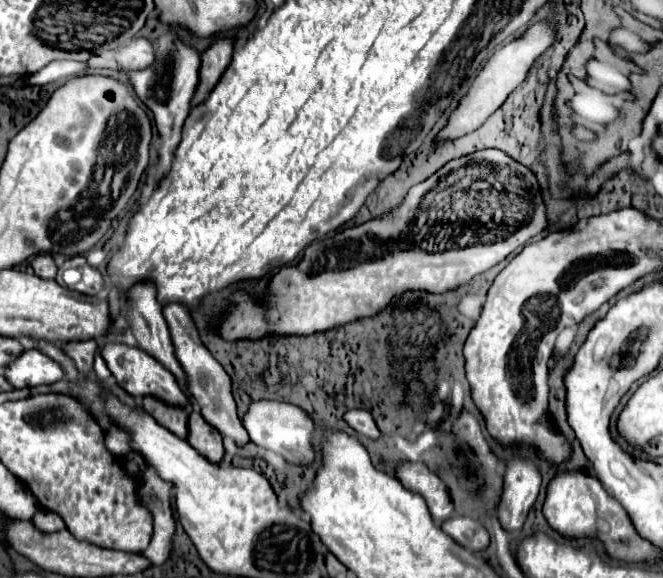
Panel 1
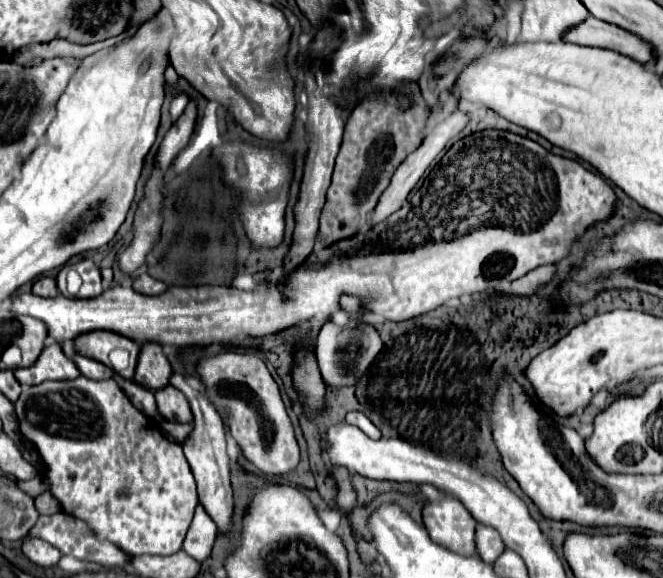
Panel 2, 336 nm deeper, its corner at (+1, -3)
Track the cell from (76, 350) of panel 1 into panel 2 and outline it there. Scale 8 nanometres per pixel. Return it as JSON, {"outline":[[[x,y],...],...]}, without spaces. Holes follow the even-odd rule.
{"outline":[[[74,353],[74,359],[72,359],[72,361],[74,361],[76,367],[80,369],[80,373],[82,373],[84,377],[88,377],[88,379],[108,379],[108,377],[114,375],[114,371],[112,371],[110,367],[106,367],[106,365],[102,365],[100,361],[94,361],[94,359],[90,359],[90,357],[84,357],[84,355],[80,355],[80,353]]]}

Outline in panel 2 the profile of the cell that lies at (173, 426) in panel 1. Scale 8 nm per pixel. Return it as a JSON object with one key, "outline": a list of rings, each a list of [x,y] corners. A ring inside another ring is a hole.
{"outline":[[[158,343],[142,345],[134,383],[144,385],[144,389],[156,393],[170,383],[170,375],[172,375],[172,367],[164,357],[162,347]]]}

